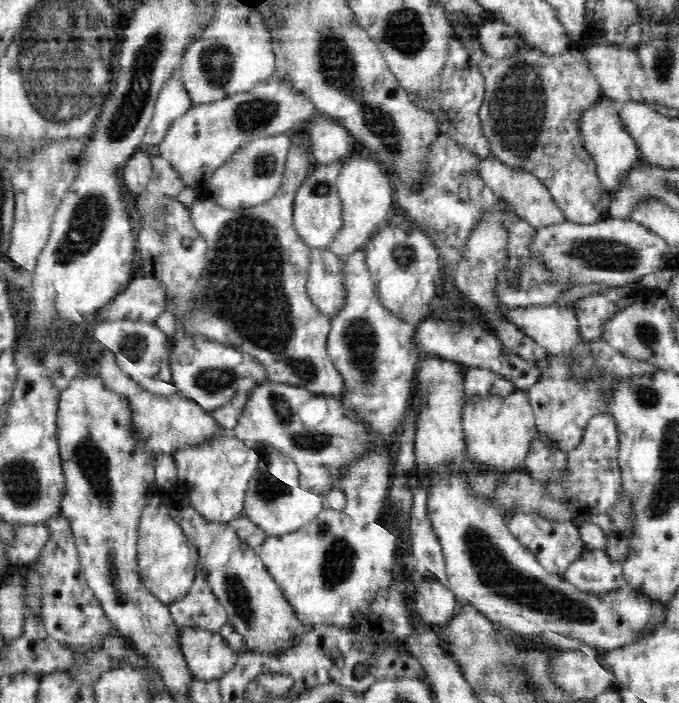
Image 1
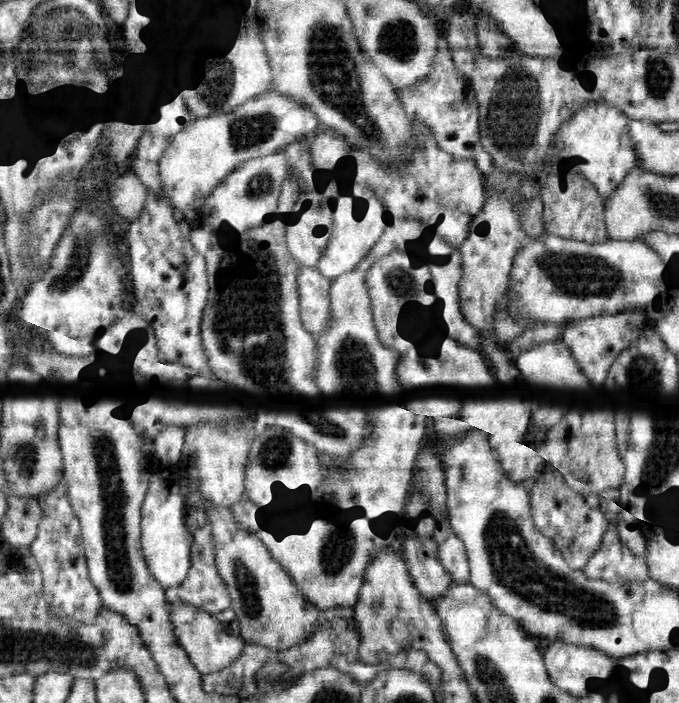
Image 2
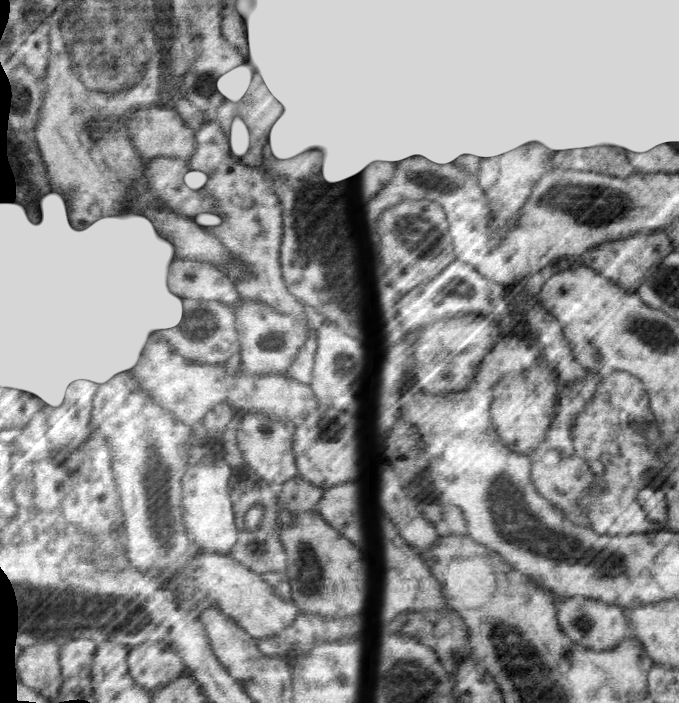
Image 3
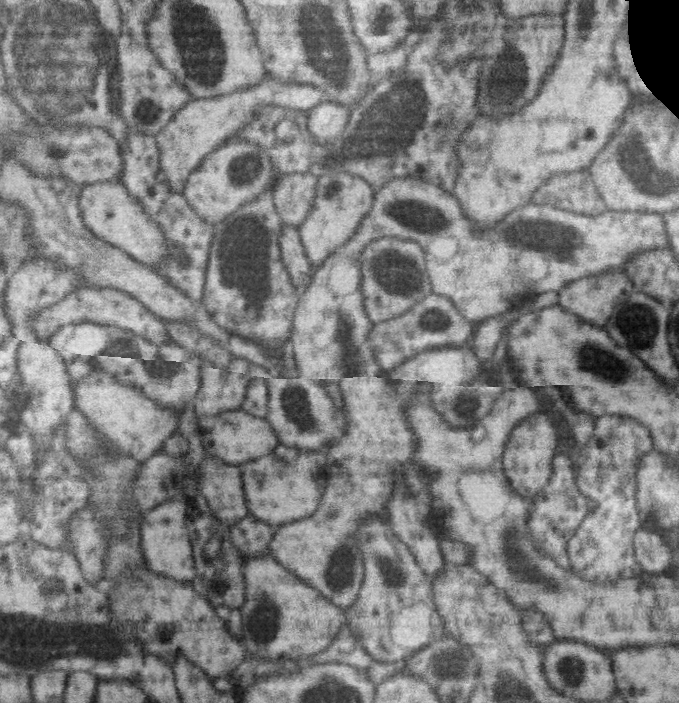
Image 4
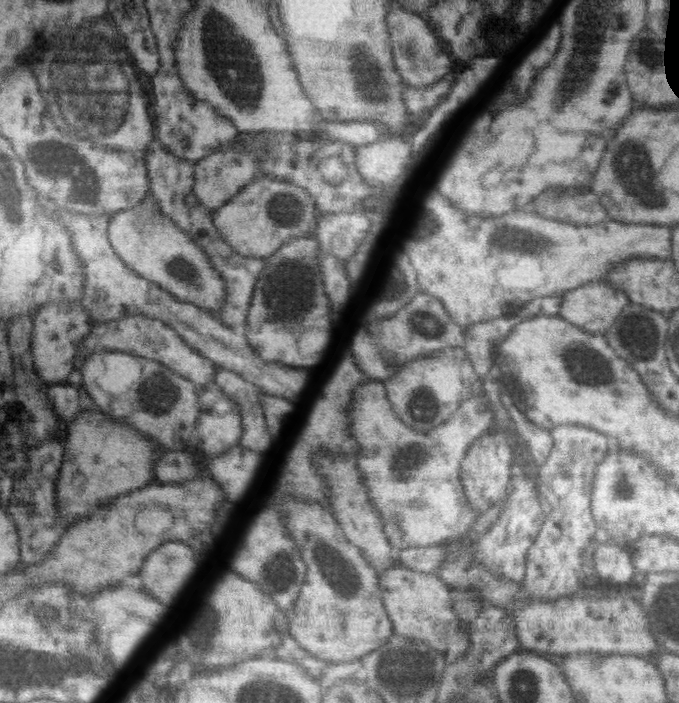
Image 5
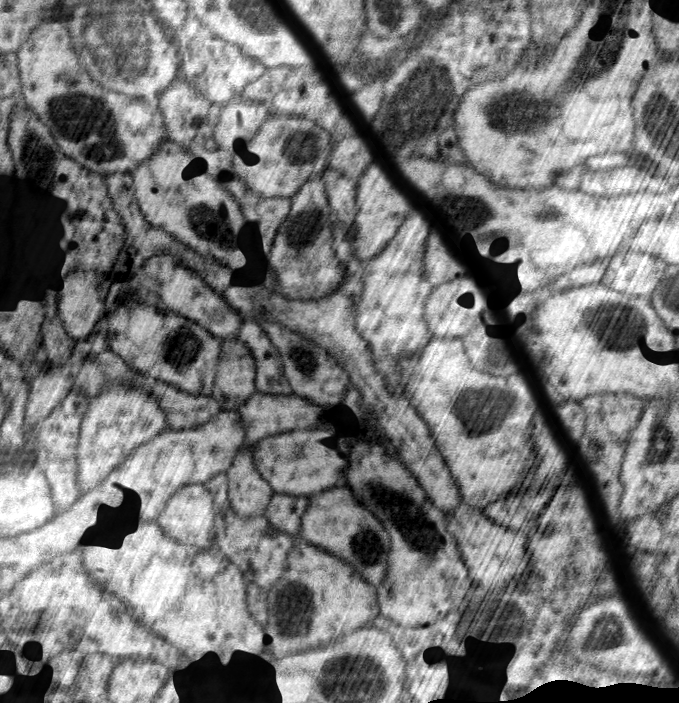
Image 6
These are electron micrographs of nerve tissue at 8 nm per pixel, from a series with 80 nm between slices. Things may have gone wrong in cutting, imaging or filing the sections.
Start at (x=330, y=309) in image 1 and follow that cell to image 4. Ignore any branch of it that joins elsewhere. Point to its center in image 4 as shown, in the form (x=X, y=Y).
(x=293, y=254)

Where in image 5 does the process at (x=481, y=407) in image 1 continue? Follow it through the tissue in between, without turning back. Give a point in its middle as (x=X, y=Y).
(x=486, y=471)

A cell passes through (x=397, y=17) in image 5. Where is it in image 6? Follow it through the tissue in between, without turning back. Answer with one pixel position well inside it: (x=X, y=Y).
(x=392, y=7)

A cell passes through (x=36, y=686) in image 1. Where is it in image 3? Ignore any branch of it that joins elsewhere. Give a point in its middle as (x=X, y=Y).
(x=39, y=666)

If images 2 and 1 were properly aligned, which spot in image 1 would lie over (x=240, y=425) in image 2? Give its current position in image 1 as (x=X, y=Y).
(x=237, y=459)

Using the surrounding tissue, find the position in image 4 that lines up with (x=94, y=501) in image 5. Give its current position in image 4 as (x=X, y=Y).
(x=97, y=476)

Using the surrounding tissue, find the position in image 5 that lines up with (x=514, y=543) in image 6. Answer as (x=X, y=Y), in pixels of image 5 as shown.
(x=431, y=593)

